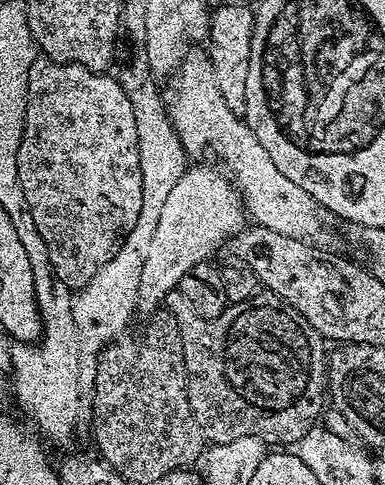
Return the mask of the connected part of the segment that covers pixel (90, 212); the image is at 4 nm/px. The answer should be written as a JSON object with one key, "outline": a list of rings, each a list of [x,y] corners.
{"outline":[[[43,55],[37,56],[28,76],[28,102],[24,108],[24,130],[16,152],[16,162],[22,195],[26,195],[28,215],[34,227],[38,227],[38,235],[42,235],[42,239],[48,245],[50,263],[56,278],[70,291],[86,287],[86,283],[90,283],[90,279],[94,279],[94,275],[98,275],[98,271],[102,271],[102,267],[106,267],[106,263],[114,259],[122,243],[134,231],[134,223],[137,222],[139,211],[142,210],[144,172],[139,166],[138,130],[135,127],[130,99],[127,98],[119,80],[108,73],[95,73],[81,65],[67,65],[61,61],[52,61]]]}

